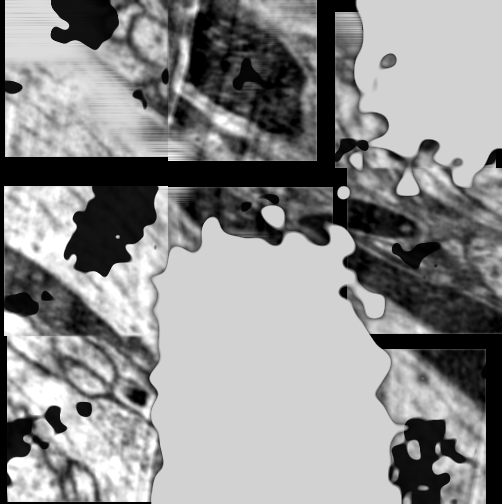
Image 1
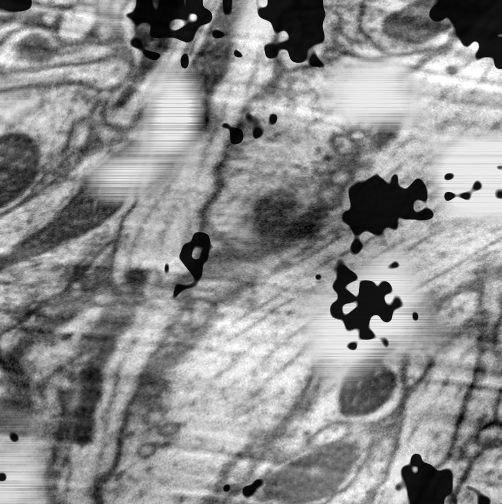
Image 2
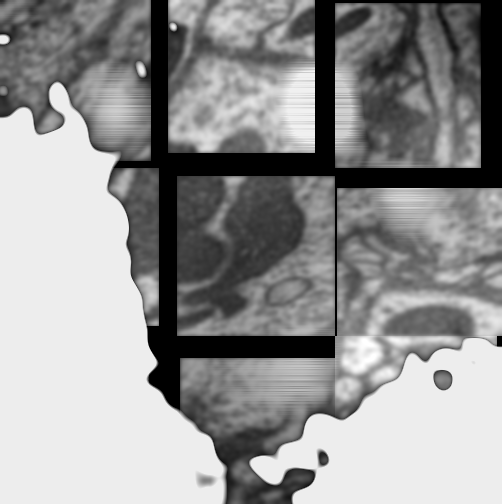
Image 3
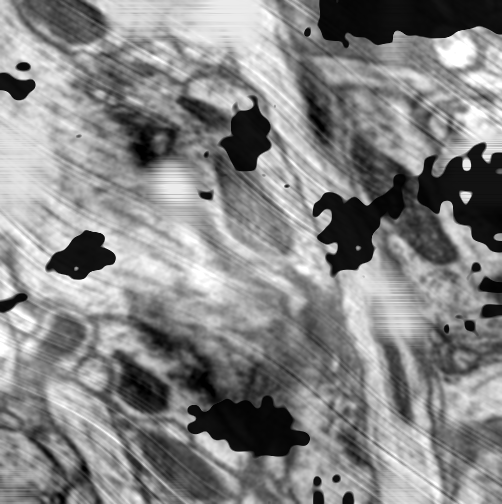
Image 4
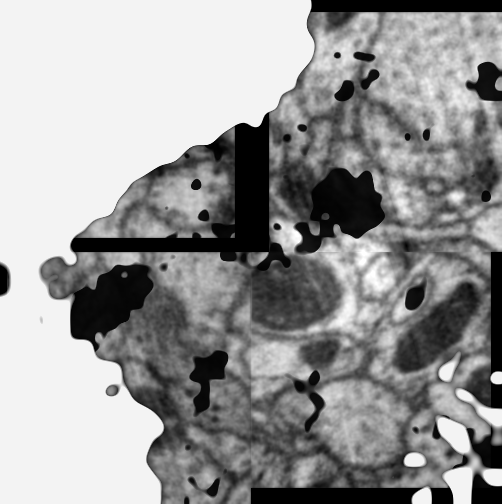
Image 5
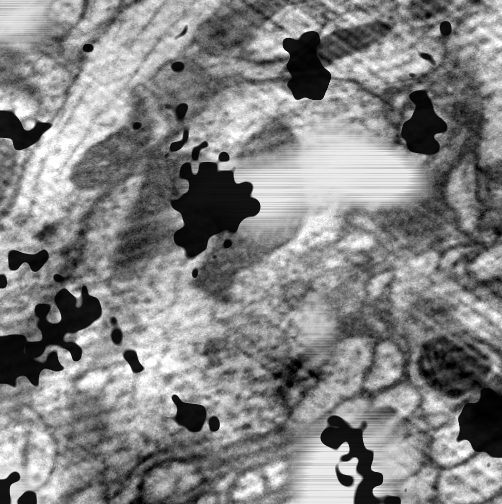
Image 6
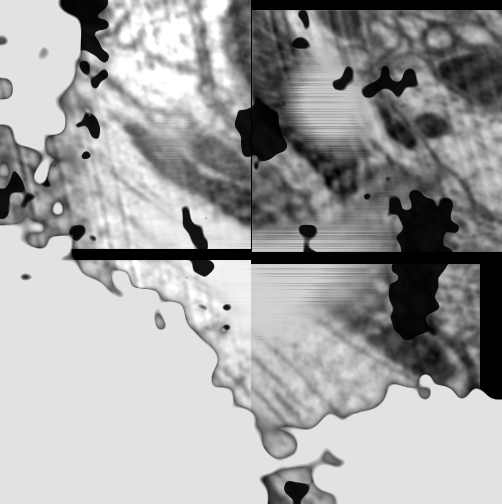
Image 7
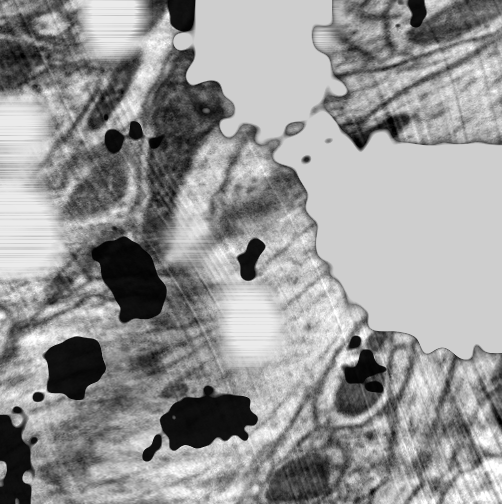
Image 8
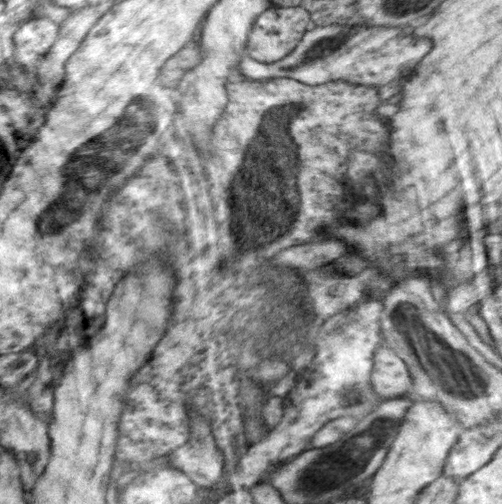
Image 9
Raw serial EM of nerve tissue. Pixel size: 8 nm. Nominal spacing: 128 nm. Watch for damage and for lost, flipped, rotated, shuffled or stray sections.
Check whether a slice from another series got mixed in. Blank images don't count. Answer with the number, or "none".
5

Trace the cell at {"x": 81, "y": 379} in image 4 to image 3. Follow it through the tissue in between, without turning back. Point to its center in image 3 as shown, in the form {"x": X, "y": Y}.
{"x": 361, "y": 349}

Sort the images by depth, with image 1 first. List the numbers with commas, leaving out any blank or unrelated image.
1, 7, 8, 2, 4, 9, 6, 3

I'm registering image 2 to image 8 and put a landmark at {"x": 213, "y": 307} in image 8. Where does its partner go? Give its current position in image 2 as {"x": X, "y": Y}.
{"x": 204, "y": 309}

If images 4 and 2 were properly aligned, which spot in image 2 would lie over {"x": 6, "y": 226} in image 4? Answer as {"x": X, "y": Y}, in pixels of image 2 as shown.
{"x": 485, "y": 220}

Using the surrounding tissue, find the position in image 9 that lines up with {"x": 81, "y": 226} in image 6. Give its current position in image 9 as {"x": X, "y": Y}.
{"x": 81, "y": 218}

